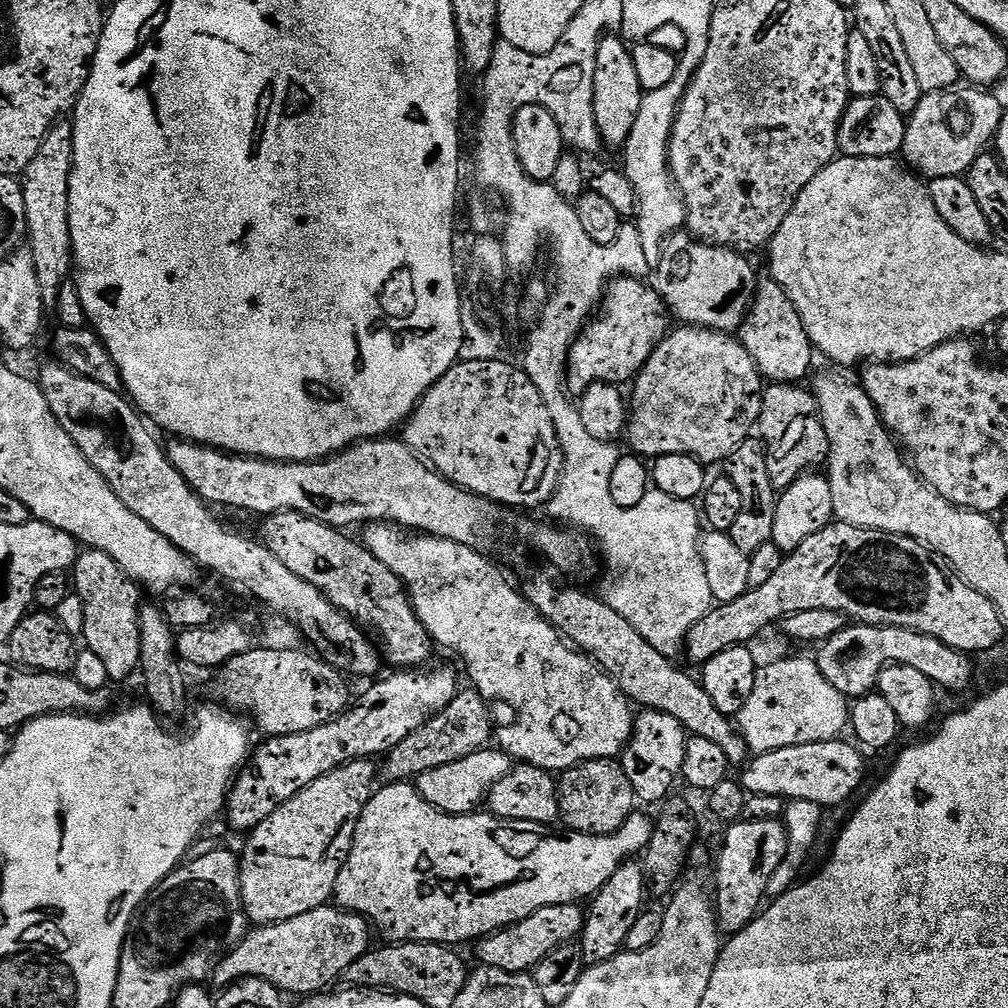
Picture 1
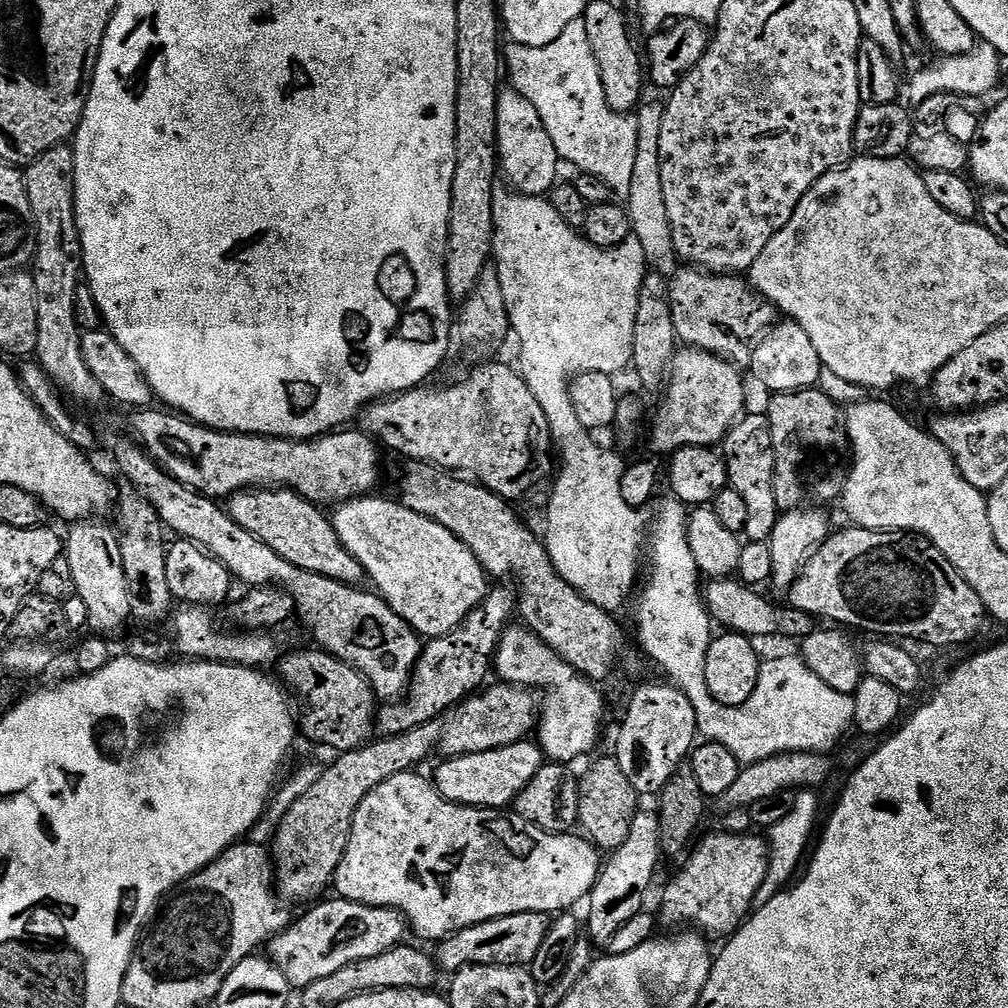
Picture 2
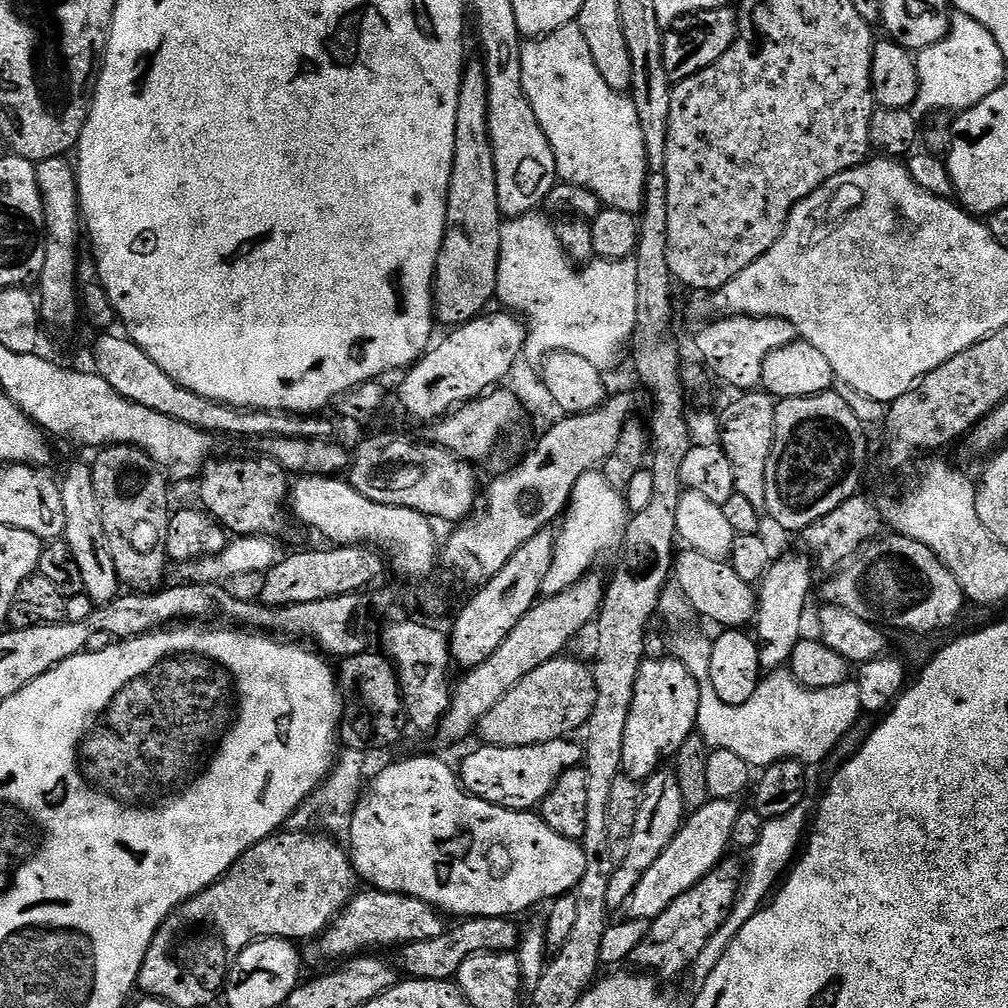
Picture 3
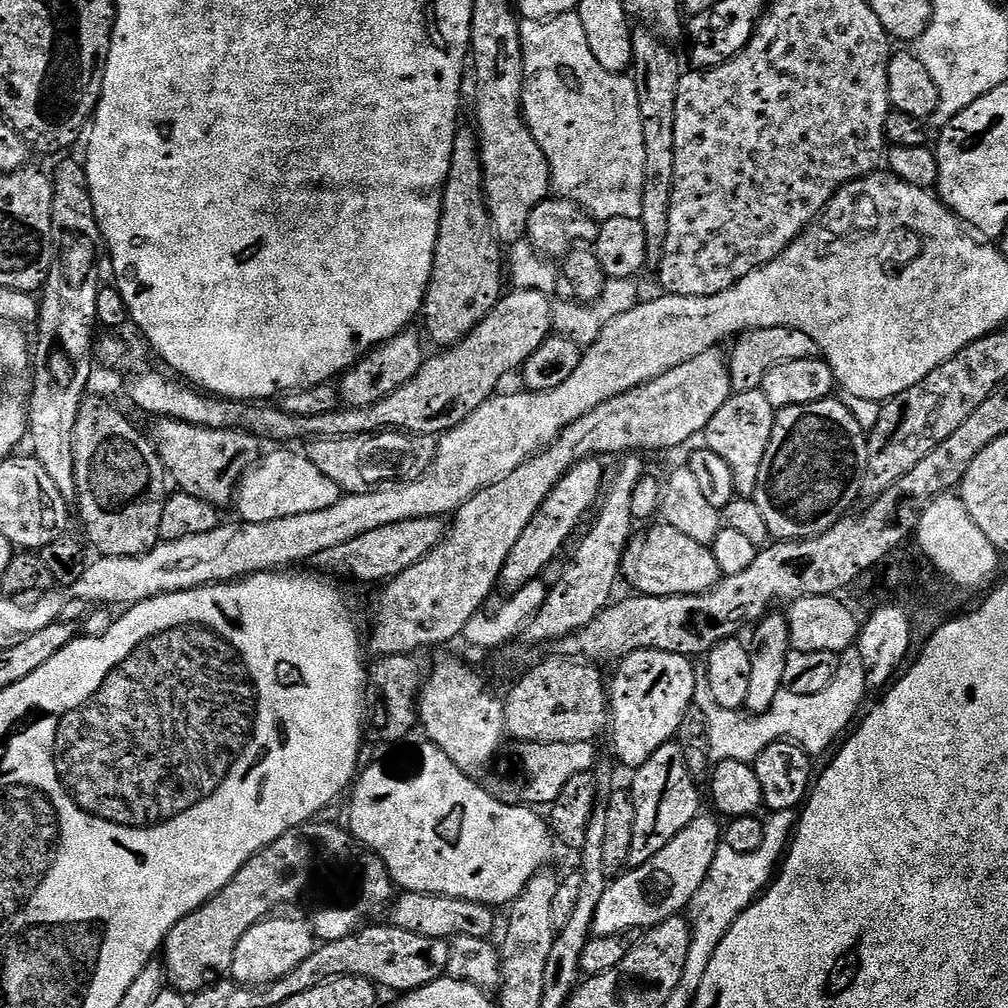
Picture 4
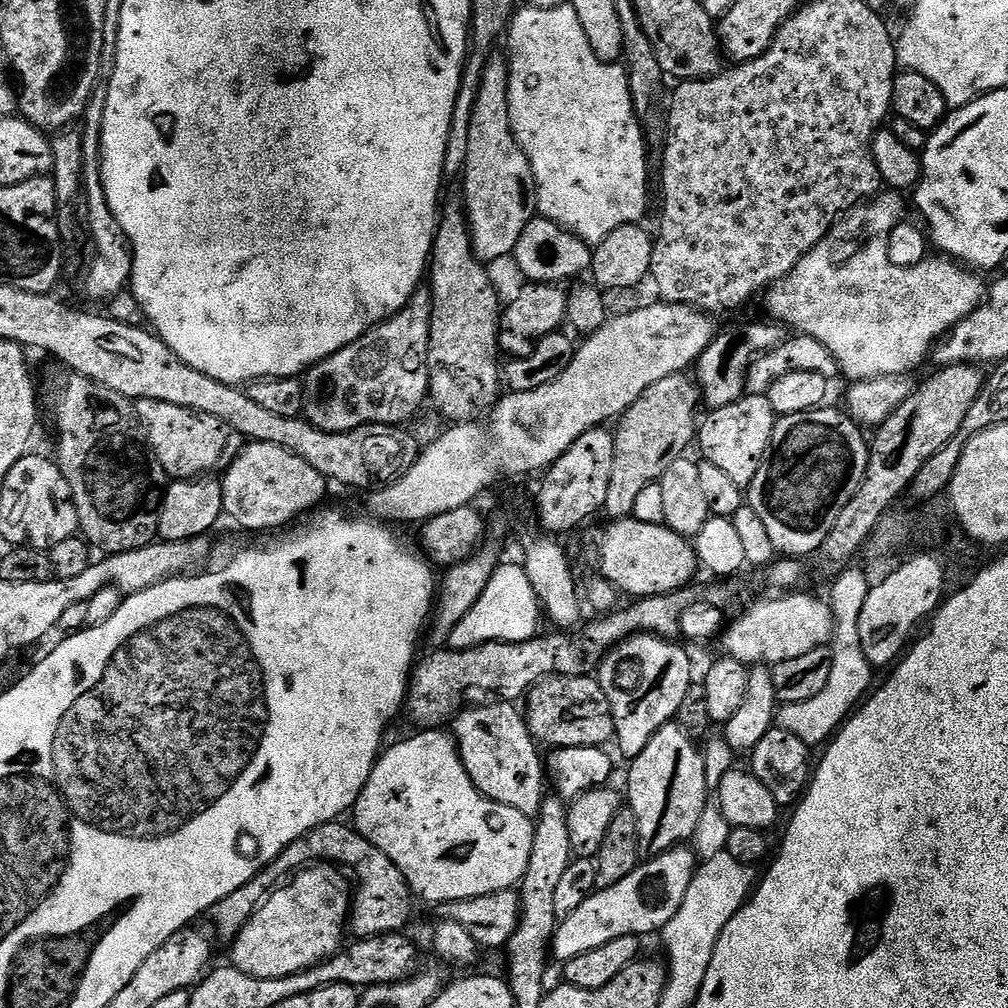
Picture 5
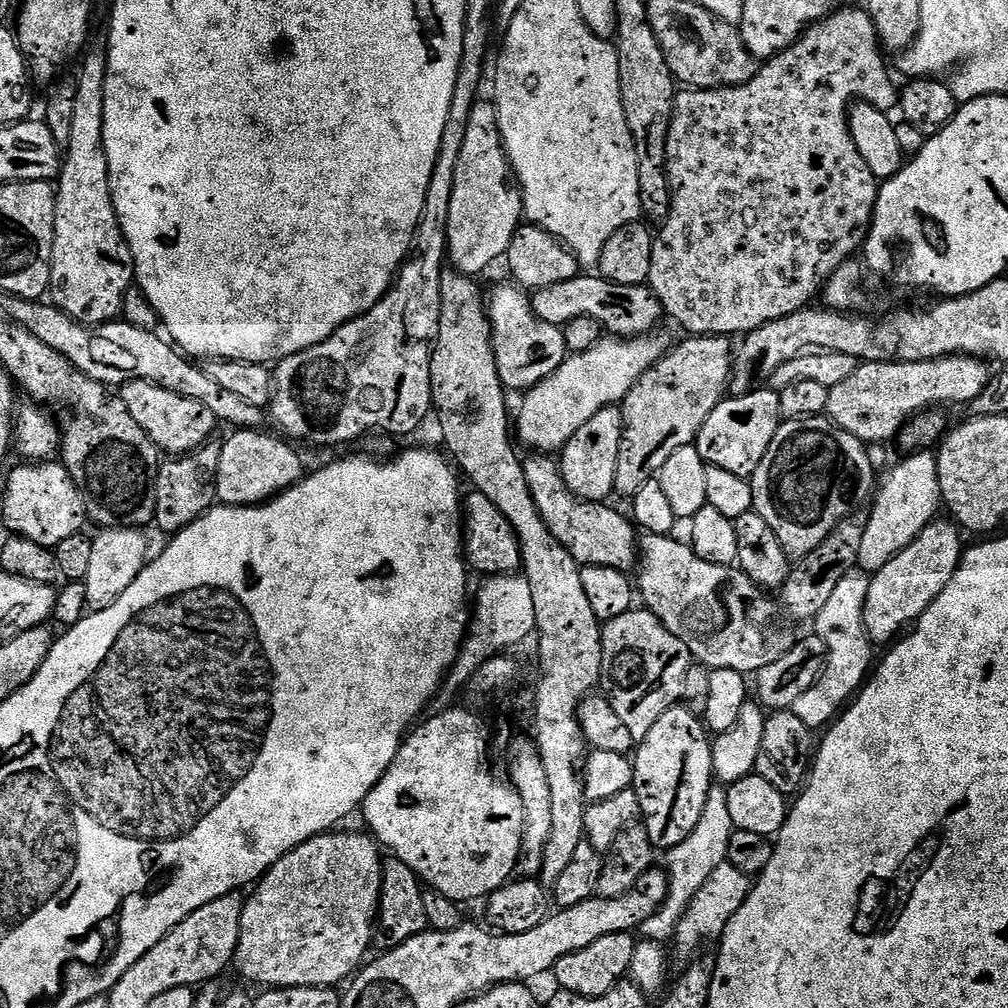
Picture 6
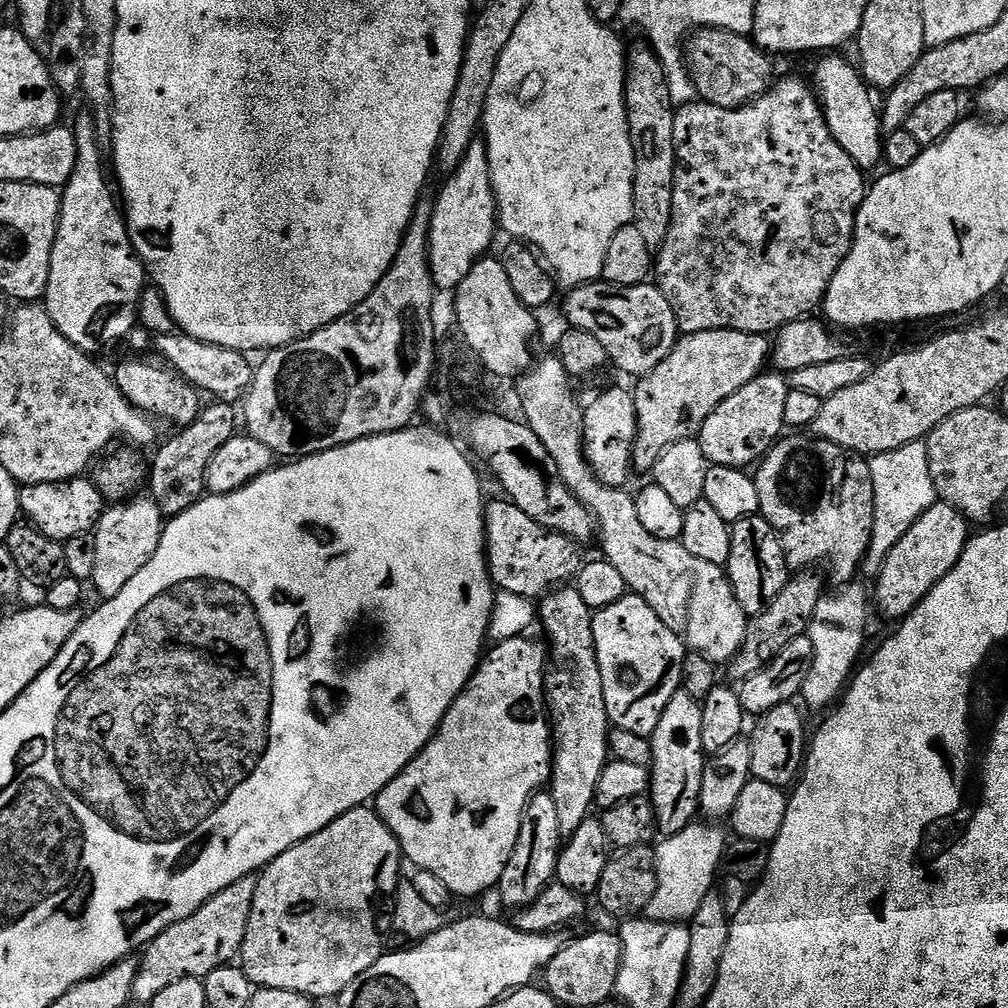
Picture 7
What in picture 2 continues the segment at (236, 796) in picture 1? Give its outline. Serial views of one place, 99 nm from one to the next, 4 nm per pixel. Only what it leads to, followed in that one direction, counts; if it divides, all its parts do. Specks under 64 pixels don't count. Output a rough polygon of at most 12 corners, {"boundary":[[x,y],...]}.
{"boundary":[[493,587],[423,645],[381,737],[440,720],[485,683],[517,593]]}

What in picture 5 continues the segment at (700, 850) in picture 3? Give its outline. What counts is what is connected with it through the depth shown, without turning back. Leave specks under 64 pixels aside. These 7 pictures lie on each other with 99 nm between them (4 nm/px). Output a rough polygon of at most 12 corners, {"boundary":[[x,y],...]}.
{"boundary":[[688,846],[645,859],[559,921],[563,962],[647,938],[678,914]]}

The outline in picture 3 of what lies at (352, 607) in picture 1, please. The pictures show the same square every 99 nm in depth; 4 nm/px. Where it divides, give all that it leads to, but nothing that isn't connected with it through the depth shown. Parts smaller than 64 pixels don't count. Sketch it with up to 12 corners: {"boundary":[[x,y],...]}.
{"boundary":[[266,454],[213,458],[203,511],[237,536],[284,528],[290,476]]}

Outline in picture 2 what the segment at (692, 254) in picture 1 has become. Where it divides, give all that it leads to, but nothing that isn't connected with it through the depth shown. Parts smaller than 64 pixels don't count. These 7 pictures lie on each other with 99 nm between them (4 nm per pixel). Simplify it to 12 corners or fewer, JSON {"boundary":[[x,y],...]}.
{"boundary":[[680,266],[677,341],[737,366],[778,320],[740,274]]}

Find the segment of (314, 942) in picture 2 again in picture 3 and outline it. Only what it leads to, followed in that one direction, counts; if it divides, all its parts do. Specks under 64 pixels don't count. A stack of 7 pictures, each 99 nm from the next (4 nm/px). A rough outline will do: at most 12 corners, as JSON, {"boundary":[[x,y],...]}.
{"boundary":[[360,890],[314,947],[343,962],[438,938],[418,898]]}

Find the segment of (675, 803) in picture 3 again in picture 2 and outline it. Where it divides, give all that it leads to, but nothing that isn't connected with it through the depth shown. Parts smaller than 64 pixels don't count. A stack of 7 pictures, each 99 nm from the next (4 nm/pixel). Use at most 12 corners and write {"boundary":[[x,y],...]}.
{"boundary":[[637,811],[588,895],[586,934],[607,947],[643,911],[659,815]]}

